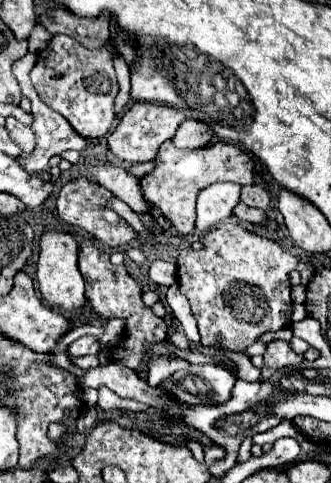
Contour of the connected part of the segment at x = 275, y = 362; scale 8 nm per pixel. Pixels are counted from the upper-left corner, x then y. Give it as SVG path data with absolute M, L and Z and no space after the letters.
M275 339L275 341L267 343L267 349L263 353L263 369L261 369L263 379L271 377L281 367L289 367L289 365L295 365L295 363L301 363L301 361L305 361L303 355L293 353L287 341Z

